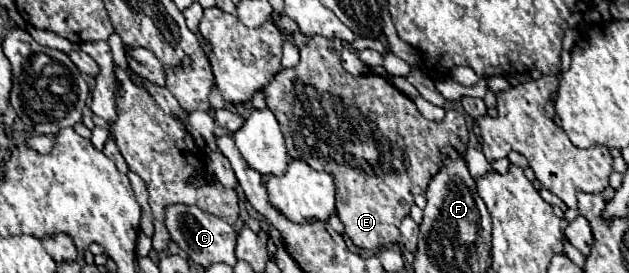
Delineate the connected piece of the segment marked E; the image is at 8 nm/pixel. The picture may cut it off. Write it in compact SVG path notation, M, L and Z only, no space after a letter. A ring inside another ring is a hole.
M308 36L308 42L306 46L300 50L300 64L294 66L294 68L284 68L280 70L272 82L268 82L264 86L264 96L266 96L266 106L272 110L272 114L276 116L276 120L280 122L280 128L282 128L282 134L286 138L286 148L288 148L288 154L294 158L294 160L304 160L308 166L312 166L314 170L318 172L328 172L332 178L334 178L334 184L336 184L336 214L338 218L342 220L342 224L346 226L346 234L350 236L350 240L358 246L358 248L392 248L398 244L400 240L400 222L404 216L410 214L410 208L412 208L412 200L416 194L424 194L426 188L428 188L428 182L430 178L438 172L440 168L440 162L442 162L442 154L440 154L440 148L442 146L454 146L458 148L460 152L466 152L466 144L468 144L468 128L466 128L466 120L464 116L458 112L458 110L446 110L446 118L442 122L430 122L426 120L418 108L414 106L414 102L404 96L402 92L398 92L386 78L378 76L378 74L366 74L366 76L352 76L348 74L344 68L342 68L342 60L340 60L340 54L342 54L342 40L328 40L328 38L322 38L322 36Z

